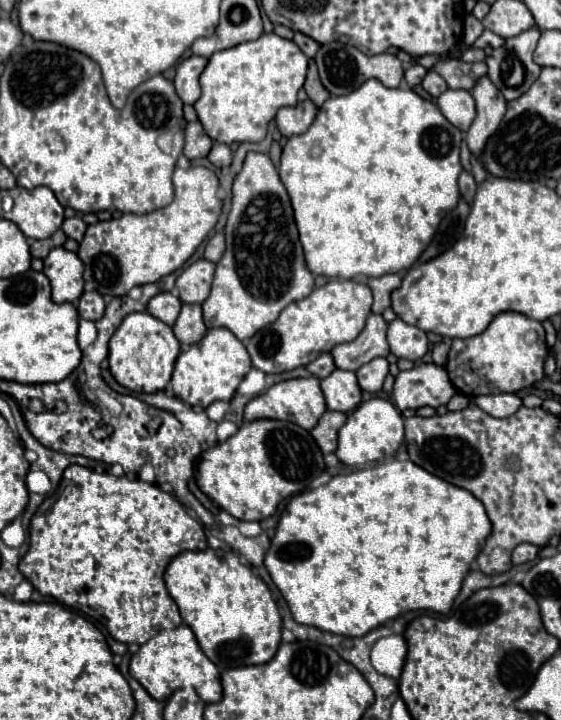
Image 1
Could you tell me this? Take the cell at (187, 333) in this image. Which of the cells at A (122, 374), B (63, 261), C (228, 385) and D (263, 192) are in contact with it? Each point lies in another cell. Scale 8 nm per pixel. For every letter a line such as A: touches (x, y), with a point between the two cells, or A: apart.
A: touches (176, 337)
B: apart
C: touches (196, 341)
D: touches (202, 317)

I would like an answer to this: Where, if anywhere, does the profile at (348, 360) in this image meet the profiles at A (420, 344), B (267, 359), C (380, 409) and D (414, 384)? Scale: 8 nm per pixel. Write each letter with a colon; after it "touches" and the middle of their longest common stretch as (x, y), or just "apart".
A: touches (386, 338)
B: touches (352, 339)
C: apart
D: apart

